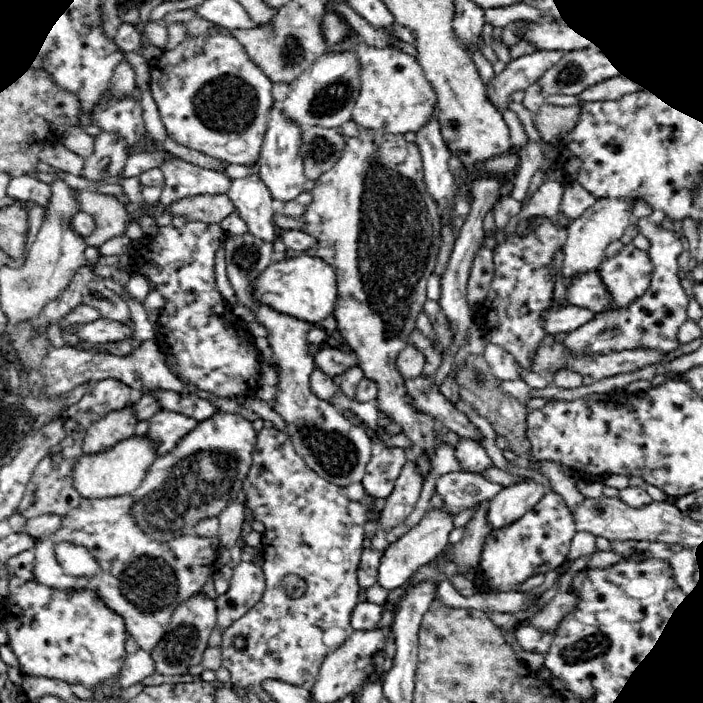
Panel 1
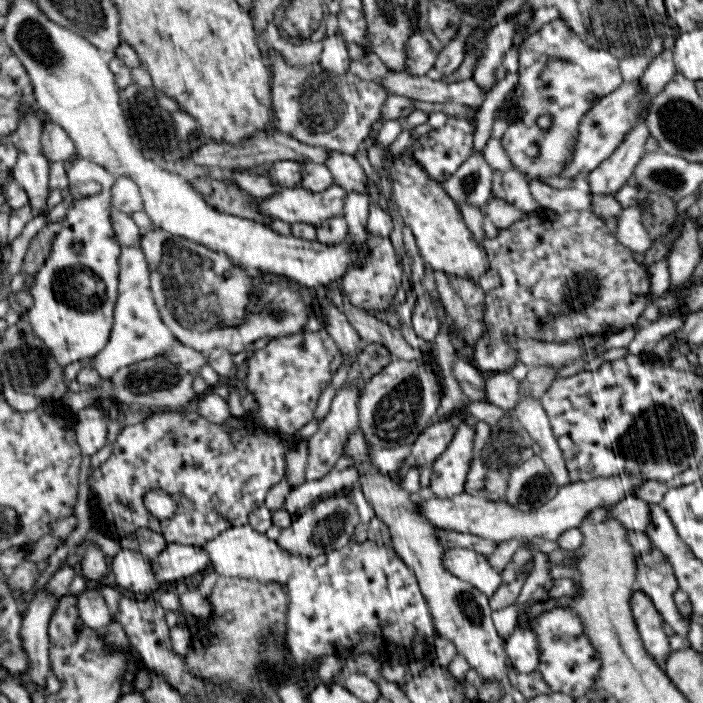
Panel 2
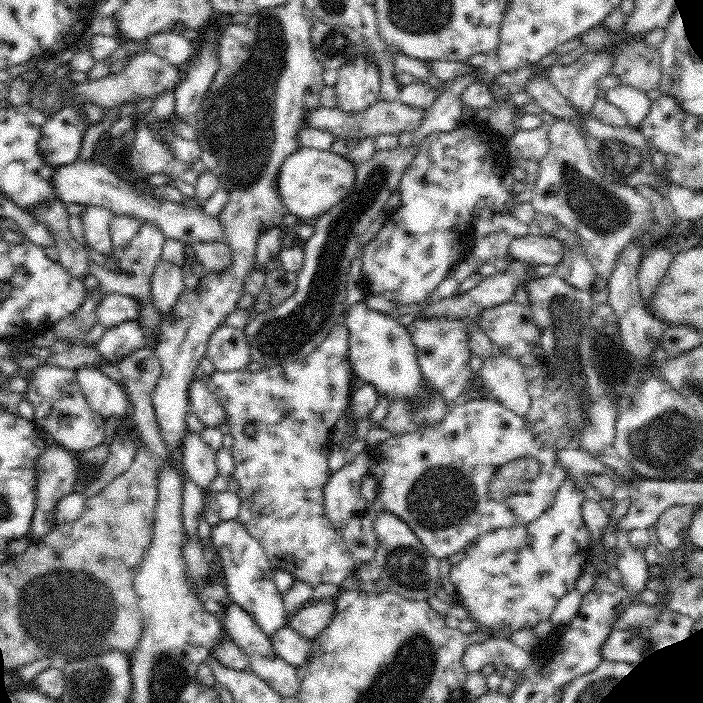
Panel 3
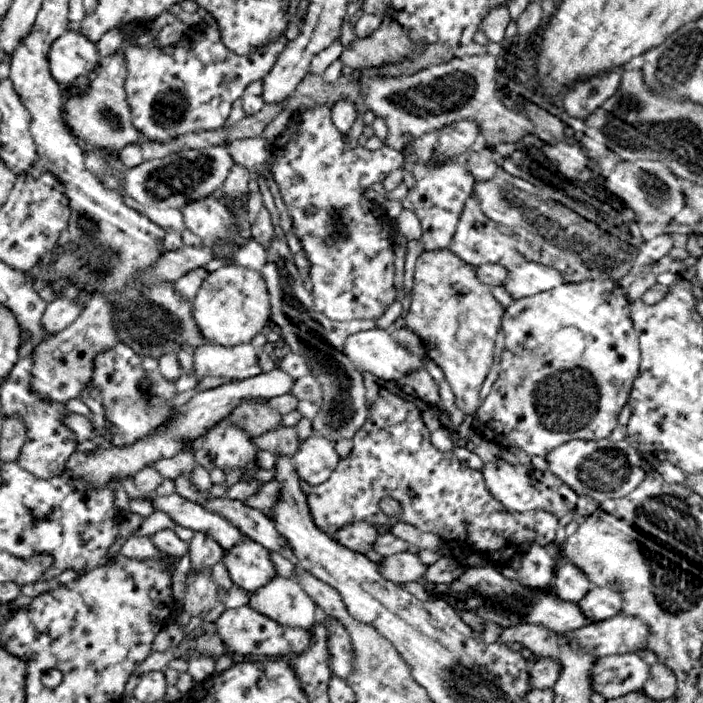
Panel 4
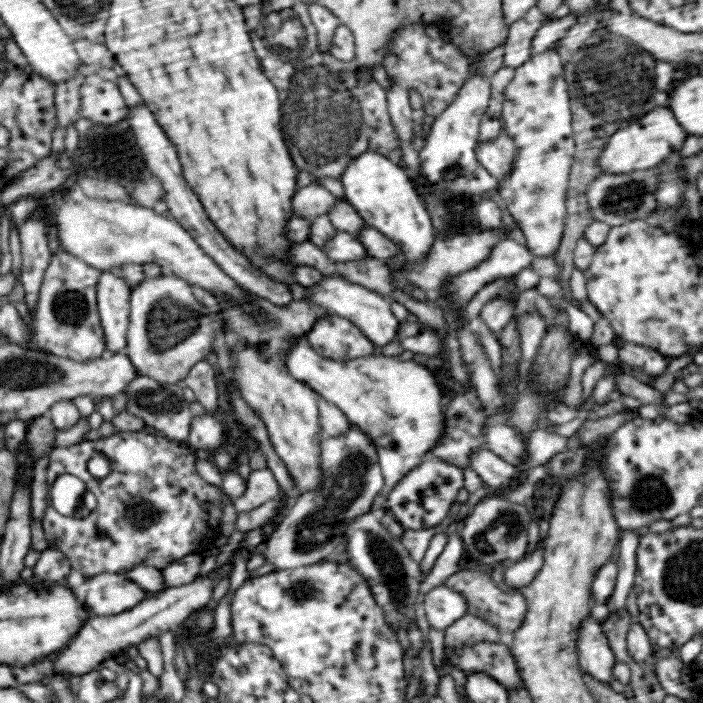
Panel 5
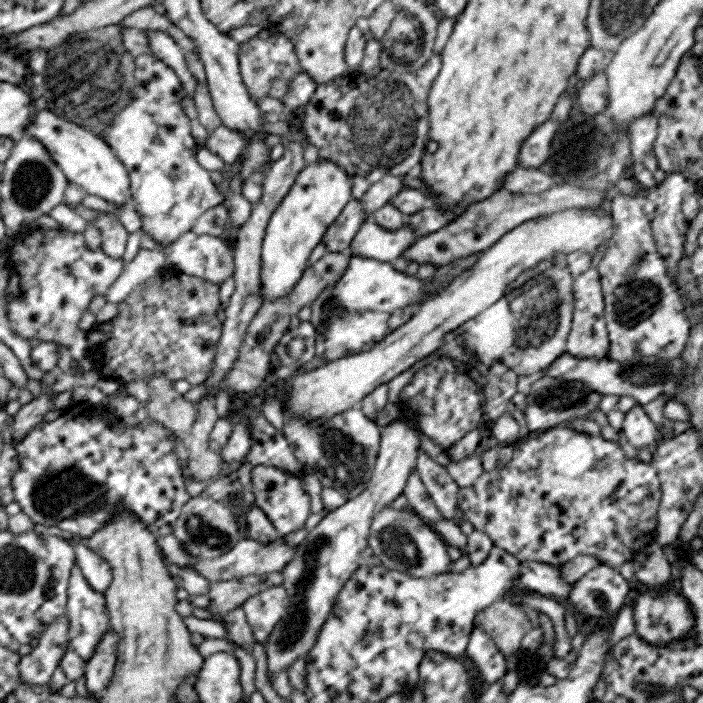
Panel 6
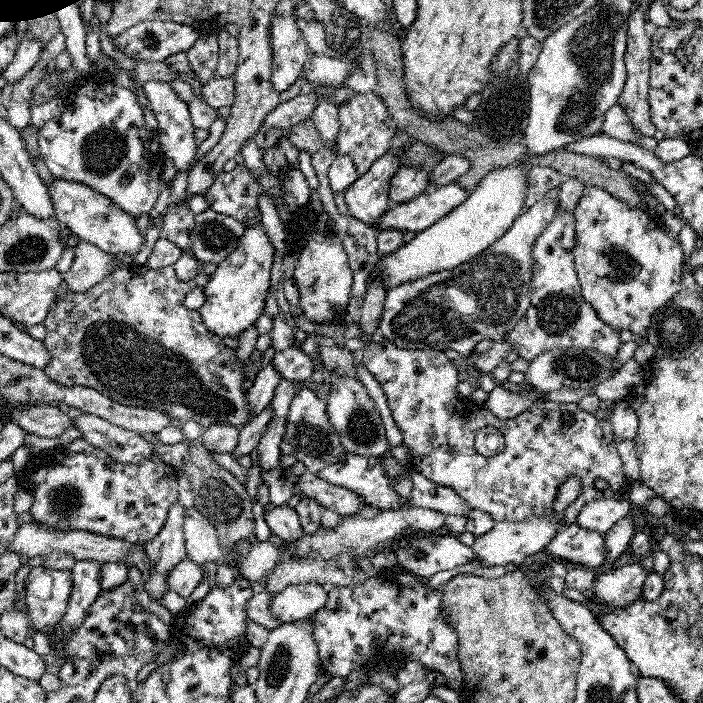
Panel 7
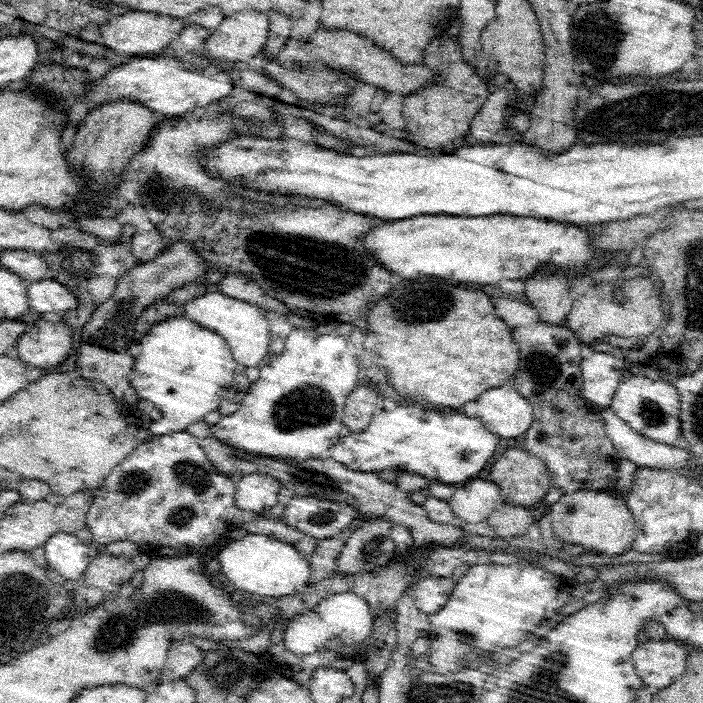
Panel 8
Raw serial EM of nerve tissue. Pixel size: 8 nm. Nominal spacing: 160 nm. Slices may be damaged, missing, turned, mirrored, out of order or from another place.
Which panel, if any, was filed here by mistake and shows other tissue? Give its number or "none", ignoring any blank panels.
8

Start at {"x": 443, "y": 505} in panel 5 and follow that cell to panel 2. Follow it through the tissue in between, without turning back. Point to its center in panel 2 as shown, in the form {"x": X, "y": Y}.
{"x": 449, "y": 474}

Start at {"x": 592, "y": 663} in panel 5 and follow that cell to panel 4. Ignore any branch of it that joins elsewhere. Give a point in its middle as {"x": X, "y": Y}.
{"x": 3, "y": 700}

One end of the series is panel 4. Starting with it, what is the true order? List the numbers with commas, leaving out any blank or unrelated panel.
4, 3, 1, 7, 2, 6, 5

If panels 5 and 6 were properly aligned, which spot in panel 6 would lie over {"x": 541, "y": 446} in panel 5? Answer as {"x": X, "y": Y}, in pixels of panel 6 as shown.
{"x": 161, "y": 446}

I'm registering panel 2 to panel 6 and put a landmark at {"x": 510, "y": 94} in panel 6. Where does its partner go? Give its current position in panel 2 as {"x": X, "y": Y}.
{"x": 194, "y": 75}

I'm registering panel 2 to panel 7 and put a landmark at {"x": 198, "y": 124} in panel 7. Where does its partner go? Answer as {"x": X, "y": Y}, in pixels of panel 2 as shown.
{"x": 461, "y": 77}

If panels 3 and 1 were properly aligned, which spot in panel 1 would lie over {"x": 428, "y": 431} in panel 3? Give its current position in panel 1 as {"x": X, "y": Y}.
{"x": 166, "y": 519}

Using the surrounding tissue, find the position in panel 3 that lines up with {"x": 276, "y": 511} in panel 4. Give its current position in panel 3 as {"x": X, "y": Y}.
{"x": 175, "y": 345}

